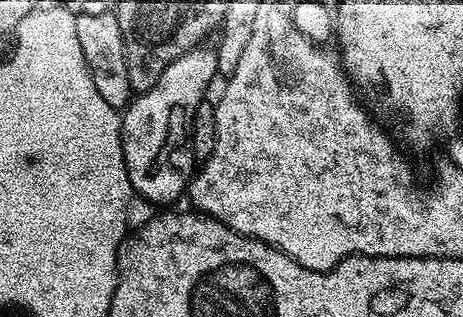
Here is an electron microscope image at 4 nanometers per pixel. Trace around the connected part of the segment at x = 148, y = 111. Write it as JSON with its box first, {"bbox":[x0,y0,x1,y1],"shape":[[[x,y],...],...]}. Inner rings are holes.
{"bbox":[121,43,217,207],"shape":[[[202,43],[197,48],[179,55],[159,75],[155,87],[146,93],[138,93],[130,100],[121,118],[121,142],[123,143],[123,155],[127,163],[127,175],[131,179],[131,187],[138,198],[146,197],[157,207],[169,207],[172,201],[177,201],[188,190],[189,182],[195,172],[195,158],[191,148],[191,134],[195,111],[201,101],[206,100],[209,84],[217,72],[216,48]]]}

